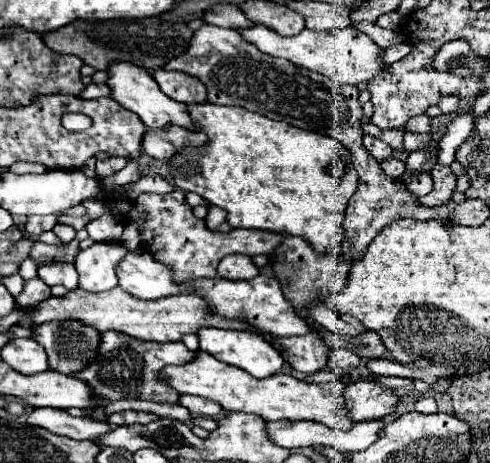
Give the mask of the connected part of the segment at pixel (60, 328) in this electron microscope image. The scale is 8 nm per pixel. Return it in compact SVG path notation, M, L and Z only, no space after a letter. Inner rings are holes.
M53 321L35 327L35 341L39 341L49 357L49 367L71 375L93 363L101 333L75 321Z

